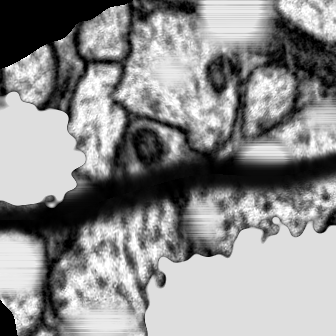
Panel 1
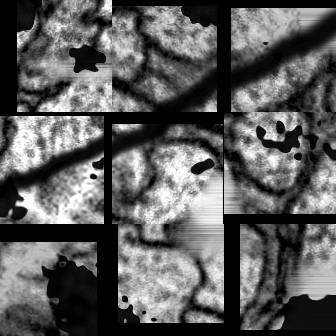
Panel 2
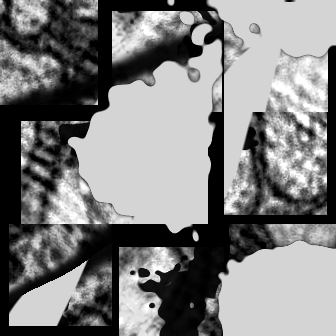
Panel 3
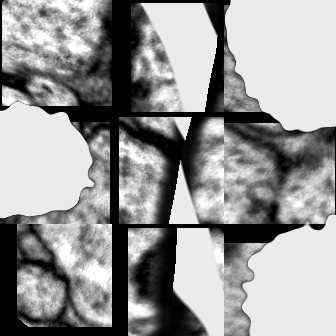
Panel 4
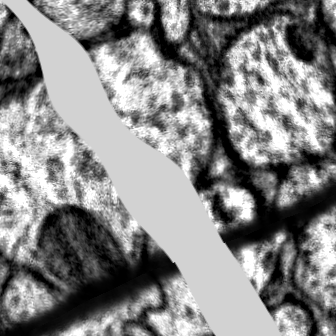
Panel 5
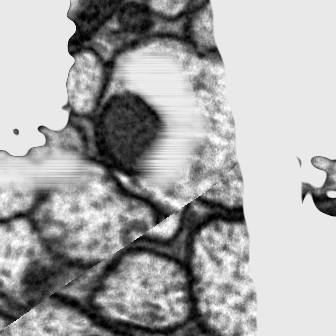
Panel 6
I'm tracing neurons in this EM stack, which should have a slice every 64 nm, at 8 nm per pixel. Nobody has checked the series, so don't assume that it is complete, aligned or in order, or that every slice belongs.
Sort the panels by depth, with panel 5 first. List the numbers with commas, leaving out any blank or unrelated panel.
5, 6, 4, 3, 1, 2

